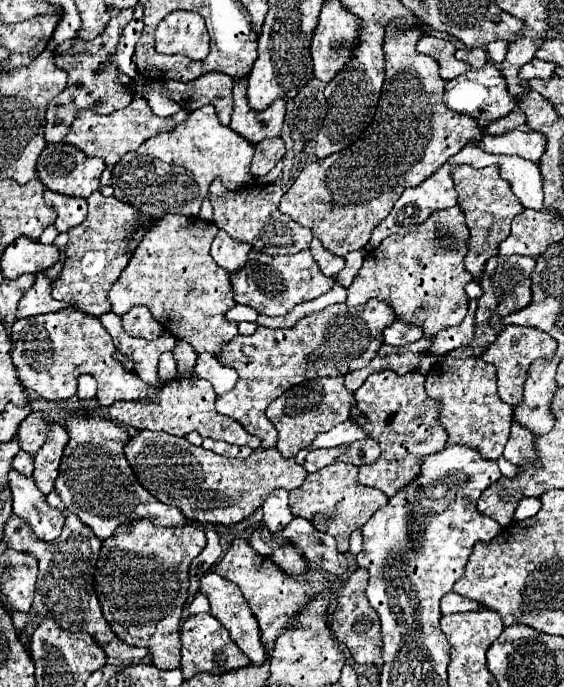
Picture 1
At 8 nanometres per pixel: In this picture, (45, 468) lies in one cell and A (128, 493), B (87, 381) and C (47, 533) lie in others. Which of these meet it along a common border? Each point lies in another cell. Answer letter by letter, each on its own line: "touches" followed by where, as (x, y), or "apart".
A: touches (62, 452)
B: apart
C: touches (37, 486)

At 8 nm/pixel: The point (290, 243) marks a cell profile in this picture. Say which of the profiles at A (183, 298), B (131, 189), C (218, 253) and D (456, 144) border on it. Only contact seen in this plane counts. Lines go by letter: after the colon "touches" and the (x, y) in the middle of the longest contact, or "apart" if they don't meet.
A: touches (215, 224)
B: touches (225, 186)
C: touches (234, 239)
D: touches (292, 217)

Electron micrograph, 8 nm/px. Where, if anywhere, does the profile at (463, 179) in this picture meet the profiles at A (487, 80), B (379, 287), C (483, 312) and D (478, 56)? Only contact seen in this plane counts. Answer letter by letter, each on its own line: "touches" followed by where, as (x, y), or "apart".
A: apart
B: touches (466, 241)
C: touches (481, 273)
D: apart

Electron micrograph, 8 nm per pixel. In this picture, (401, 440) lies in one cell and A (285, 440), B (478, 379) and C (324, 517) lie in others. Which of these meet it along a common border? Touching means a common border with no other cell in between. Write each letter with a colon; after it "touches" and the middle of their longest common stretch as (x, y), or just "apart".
A: touches (355, 406)
B: touches (438, 410)
C: touches (370, 486)

